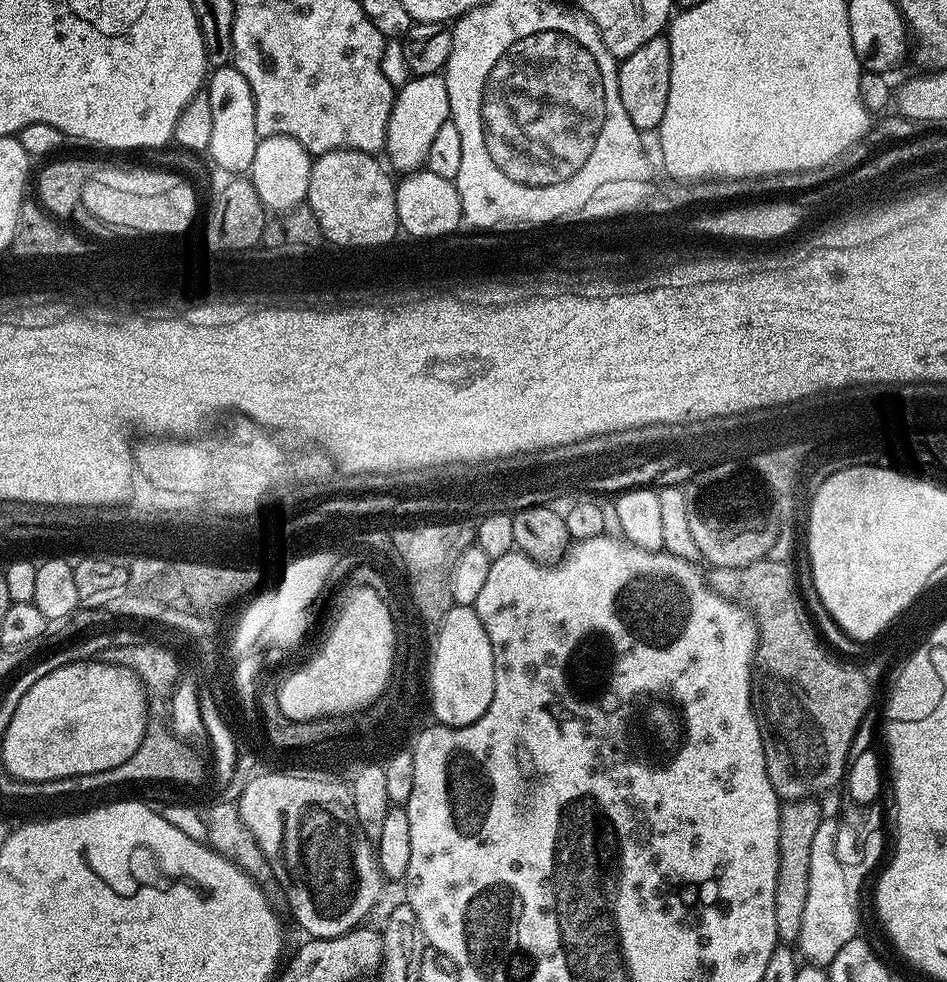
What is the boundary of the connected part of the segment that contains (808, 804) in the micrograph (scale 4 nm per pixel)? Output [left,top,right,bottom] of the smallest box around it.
[774,801,822,946]

